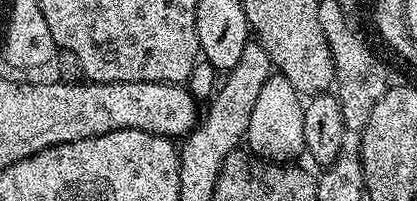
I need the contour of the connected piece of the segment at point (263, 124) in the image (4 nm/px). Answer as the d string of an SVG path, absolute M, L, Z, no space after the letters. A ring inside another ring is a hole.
M272 73L272 76L261 88L257 102L253 106L253 113L250 116L249 128L245 139L246 147L250 153L258 155L263 161L281 162L284 164L294 161L299 154L303 154L306 146L304 144L304 103L300 94L293 88L293 84L286 80L283 74Z

